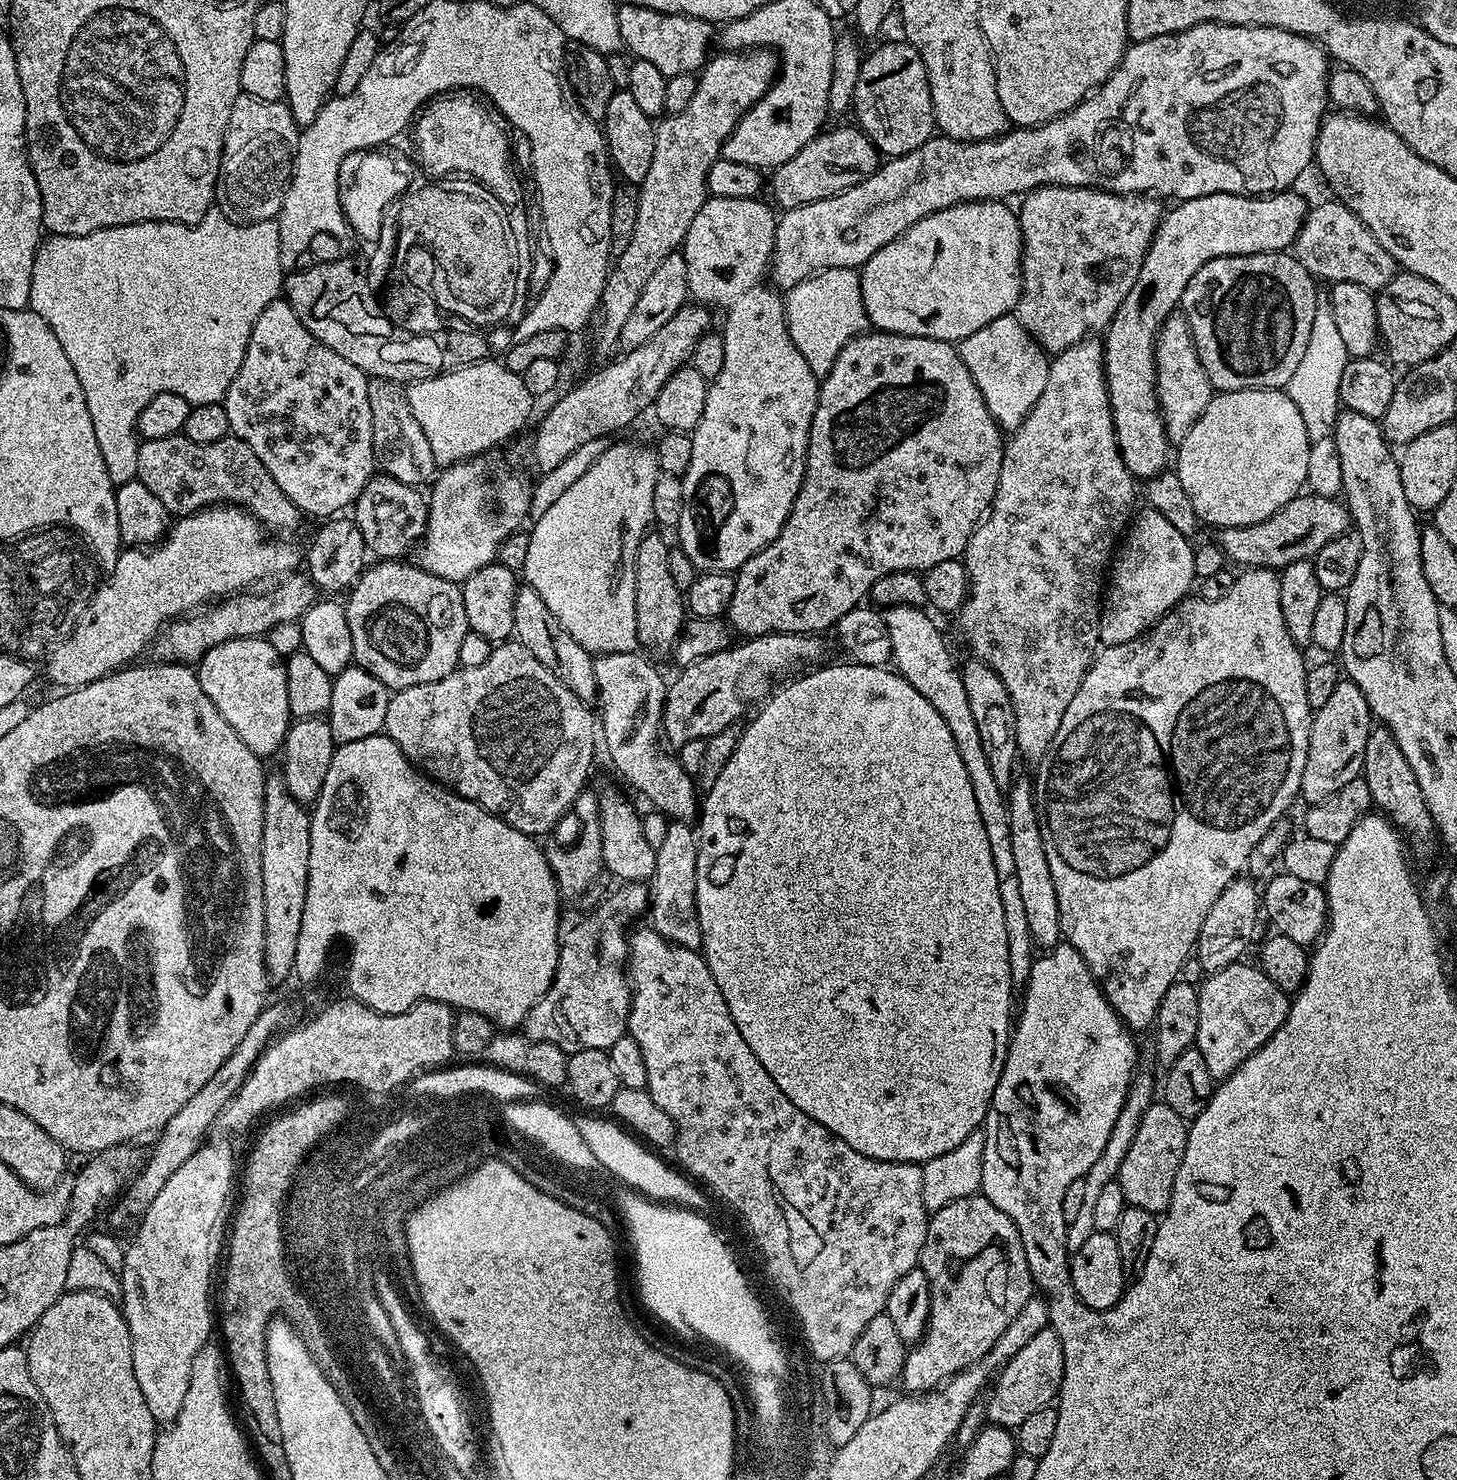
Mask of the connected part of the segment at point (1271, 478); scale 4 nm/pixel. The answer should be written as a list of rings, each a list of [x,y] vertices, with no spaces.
[[[1247,388],[1237,392],[1222,392],[1213,395],[1212,400],[1206,406],[1206,410],[1198,418],[1198,422],[1194,422],[1194,430],[1190,430],[1190,434],[1186,434],[1186,438],[1178,446],[1177,452],[1180,453],[1177,456],[1175,453],[1174,471],[1181,479],[1182,487],[1186,490],[1190,502],[1193,503],[1193,508],[1199,519],[1205,525],[1206,523],[1213,524],[1213,529],[1216,530],[1230,526],[1250,526],[1254,522],[1262,522],[1266,518],[1270,518],[1270,514],[1274,514],[1282,506],[1286,506],[1286,502],[1290,502],[1295,496],[1301,495],[1302,489],[1305,487],[1306,458],[1309,447],[1310,441],[1306,434],[1306,426],[1302,423],[1302,414],[1298,414],[1298,406],[1294,406],[1294,402],[1290,402],[1287,391],[1278,388]]]

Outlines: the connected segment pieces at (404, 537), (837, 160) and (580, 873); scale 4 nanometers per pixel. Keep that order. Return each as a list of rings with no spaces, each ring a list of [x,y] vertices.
[[[373,474],[354,505],[354,519],[362,530],[362,542],[369,553],[381,561],[404,558],[423,541],[428,525],[428,502],[419,487],[398,482],[398,478]]]
[[[836,128],[833,132],[821,131],[820,135],[806,142],[806,146],[802,146],[802,150],[798,150],[798,154],[790,158],[790,162],[775,168],[771,173],[772,180],[770,176],[770,188],[772,184],[772,196],[781,204],[781,209],[801,208],[804,204],[813,204],[836,196],[844,189],[854,187],[862,179],[861,173],[840,168],[840,164],[847,160],[862,159],[864,147],[867,149],[870,144],[863,132],[852,128]]]
[[[591,790],[581,792],[564,817],[550,833],[552,845],[547,845],[548,865],[565,901],[576,900],[592,884],[592,879],[602,872],[602,834],[599,824],[599,799]]]

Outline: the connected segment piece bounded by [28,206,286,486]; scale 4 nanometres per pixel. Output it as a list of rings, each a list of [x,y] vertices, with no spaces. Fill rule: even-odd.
[[[215,206],[191,226],[171,224],[169,220],[143,220],[137,224],[103,228],[85,236],[49,235],[36,249],[28,307],[38,314],[38,318],[42,318],[42,322],[46,322],[46,326],[50,326],[50,330],[54,330],[54,338],[62,342],[62,350],[66,350],[66,358],[70,358],[70,366],[74,366],[78,382],[82,382],[86,410],[90,410],[90,422],[94,422],[94,438],[98,438],[98,450],[102,450],[102,462],[106,462],[106,474],[110,474],[113,485],[119,486],[136,479],[140,449],[136,423],[142,410],[146,410],[146,402],[150,402],[150,398],[158,398],[158,394],[169,392],[182,394],[182,398],[186,398],[186,402],[193,406],[223,401],[224,395],[230,390],[230,382],[234,382],[234,374],[238,374],[242,366],[242,358],[246,358],[246,346],[250,342],[254,322],[258,322],[258,314],[262,314],[262,310],[281,295],[285,275],[280,253],[280,225],[276,220],[233,224]]]

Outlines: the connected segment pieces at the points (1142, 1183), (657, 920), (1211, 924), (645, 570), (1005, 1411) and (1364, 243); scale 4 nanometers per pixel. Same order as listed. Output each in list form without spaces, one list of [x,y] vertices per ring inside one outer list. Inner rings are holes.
[[[1153,1102],[1142,1116],[1138,1134],[1134,1134],[1134,1142],[1130,1142],[1130,1150],[1121,1164],[1118,1183],[1122,1186],[1125,1205],[1157,1214],[1167,1213],[1174,1190],[1174,1174],[1178,1174],[1178,1166],[1182,1166],[1187,1141],[1186,1121],[1174,1114],[1168,1104]]]
[[[669,823],[666,839],[663,840],[662,846],[655,848],[657,861],[650,881],[650,926],[663,940],[682,948],[699,949],[702,945],[702,926],[698,922],[696,905],[697,843],[697,833],[689,823]]]
[[[1237,878],[1228,883],[1226,890],[1222,890],[1222,894],[1214,902],[1214,906],[1210,906],[1202,922],[1194,956],[1195,959],[1200,959],[1205,973],[1211,974],[1237,963],[1243,957],[1240,955],[1251,946],[1252,939],[1256,936],[1256,919],[1261,919],[1262,916],[1262,896],[1258,888],[1251,884],[1251,879],[1244,879]]]
[[[656,530],[649,531],[638,546],[638,554],[634,558],[636,577],[634,578],[634,606],[636,607],[636,639],[639,647],[653,657],[664,656],[676,647],[676,640],[686,623],[686,596],[681,588],[674,583],[670,574],[670,554],[672,548]]]
[[[1051,1326],[1043,1328],[1010,1362],[1006,1362],[995,1377],[988,1396],[986,1420],[989,1425],[1015,1430],[1029,1414],[1049,1407],[1059,1397],[1064,1377],[1064,1347]]]
[[[1327,198],[1320,205],[1309,207],[1304,225],[1296,235],[1294,255],[1306,266],[1314,278],[1338,282],[1354,282],[1369,290],[1379,290],[1398,273],[1396,259],[1382,248],[1378,238],[1357,218],[1346,205],[1335,198]]]

